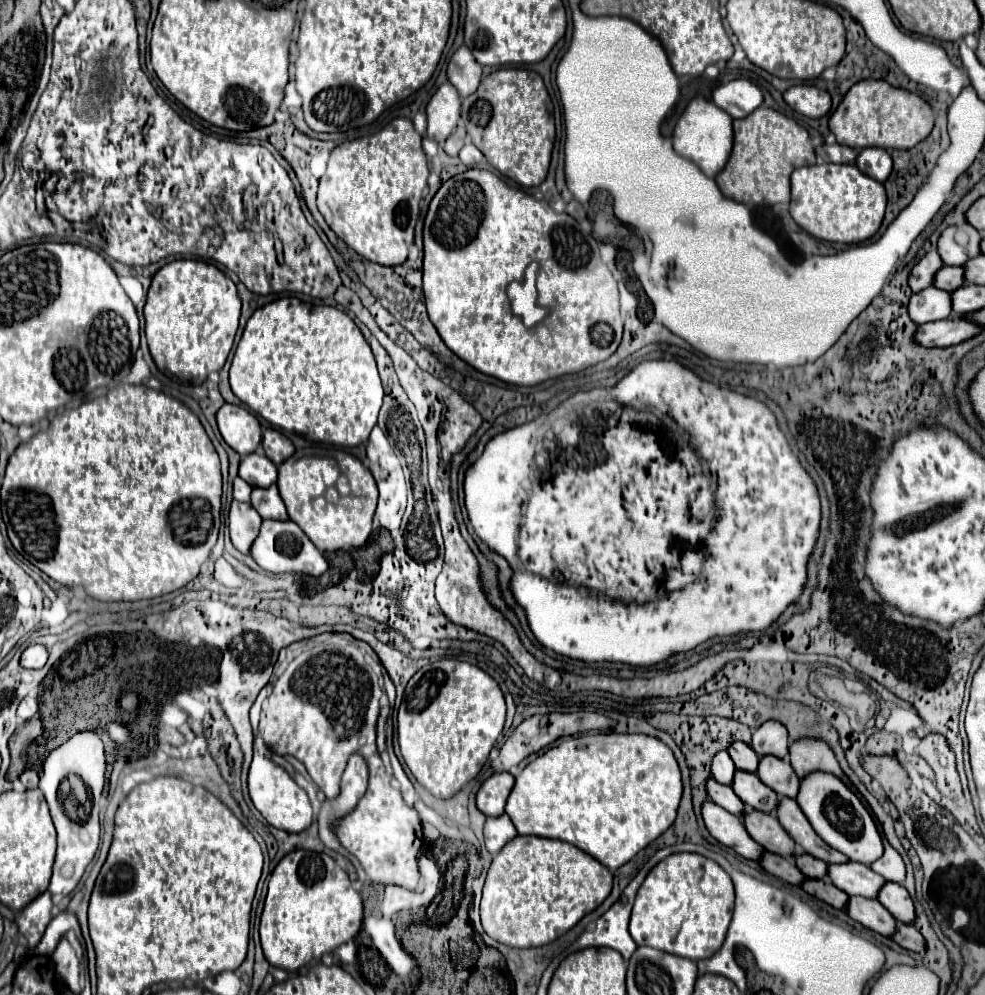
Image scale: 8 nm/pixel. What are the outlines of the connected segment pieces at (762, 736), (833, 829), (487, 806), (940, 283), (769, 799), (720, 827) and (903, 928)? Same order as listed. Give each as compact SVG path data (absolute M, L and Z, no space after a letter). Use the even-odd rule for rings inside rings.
M767 722L763 724L763 728L757 728L753 732L753 740L751 740L753 750L759 756L777 756L777 758L785 758L787 756L787 728L783 728L783 724L779 722Z
M813 772L811 776L801 780L801 790L797 796L797 804L807 816L813 830L835 850L843 852L849 860L861 864L873 864L883 854L883 844L879 830L865 810L861 800L835 776L825 772Z
M497 772L491 778L487 778L479 792L477 792L477 808L485 816L499 816L505 812L505 802L513 790L515 778L507 772Z
M943 266L943 272L935 278L935 286L947 292L955 292L965 284L965 268L963 266Z
M735 772L733 790L747 806L751 806L759 812L767 814L767 812L777 810L779 796L775 792L771 792L771 788L767 788L755 774Z
M709 800L707 804L703 804L703 820L709 834L721 844L733 848L739 856L755 862L763 858L765 850L759 844L755 844L755 840L749 836L739 816L733 816L731 812L723 810L721 806Z
M899 924L895 932L895 942L905 950L919 952L919 954L925 952L925 938L913 924Z

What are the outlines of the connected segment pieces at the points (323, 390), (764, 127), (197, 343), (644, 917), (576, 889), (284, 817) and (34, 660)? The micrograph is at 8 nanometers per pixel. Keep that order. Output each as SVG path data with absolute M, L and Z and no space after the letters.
M279 298L249 318L237 344L231 370L233 394L247 407L273 426L305 436L313 442L335 446L359 446L367 442L383 402L381 378L367 340L357 324L339 308L313 306L299 298Z
M757 108L751 116L733 122L735 144L727 166L717 174L715 182L721 192L747 206L771 206L771 204L789 204L791 198L791 172L799 166L815 164L815 148L803 126L793 118L771 110Z
M175 260L163 266L151 282L147 304L145 304L145 336L149 344L149 352L155 360L155 366L161 372L171 372L181 380L205 380L211 372L219 372L229 356L233 346L233 338L239 326L241 300L237 296L237 288L231 278L227 278L213 264L195 262L195 260Z
M671 854L661 860L641 884L629 932L637 946L651 946L689 960L711 958L725 942L733 916L733 900L733 882L717 862L701 854Z
M515 836L493 856L481 900L483 930L513 948L545 946L561 938L583 916L593 912L611 892L613 874L595 858L569 842Z
M255 756L249 770L249 794L255 808L263 814L263 818L285 832L303 832L313 822L313 808L307 792L297 786L297 782L277 764L273 764L265 756Z
M31 644L21 654L21 666L23 668L43 668L47 662L47 648L41 644Z

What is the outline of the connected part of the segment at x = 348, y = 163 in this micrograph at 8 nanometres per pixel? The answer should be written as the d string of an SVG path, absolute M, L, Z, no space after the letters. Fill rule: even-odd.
M395 118L393 122L389 122L381 132L373 134L373 136L365 136L365 138L357 138L357 140L349 140L349 142L343 142L339 144L333 152L331 152L331 158L329 158L329 164L327 164L327 172L321 176L321 182L319 182L319 194L317 194L317 206L319 206L319 212L323 214L325 222L329 224L329 228L349 246L353 248L357 254L361 254L363 258L371 260L371 262L377 262L381 266L397 266L397 264L403 264L407 260L407 254L409 254L409 246L413 244L413 234L415 234L415 224L417 224L417 218L419 218L419 202L423 198L423 190L427 186L427 176L429 176L429 164L427 164L427 156L421 148L421 134L415 130L413 122L409 118Z

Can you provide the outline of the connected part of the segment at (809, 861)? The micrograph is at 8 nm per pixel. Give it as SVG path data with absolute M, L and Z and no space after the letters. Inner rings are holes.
M797 854L797 868L807 876L807 878L825 878L827 876L827 864L823 860L817 860L809 854Z

